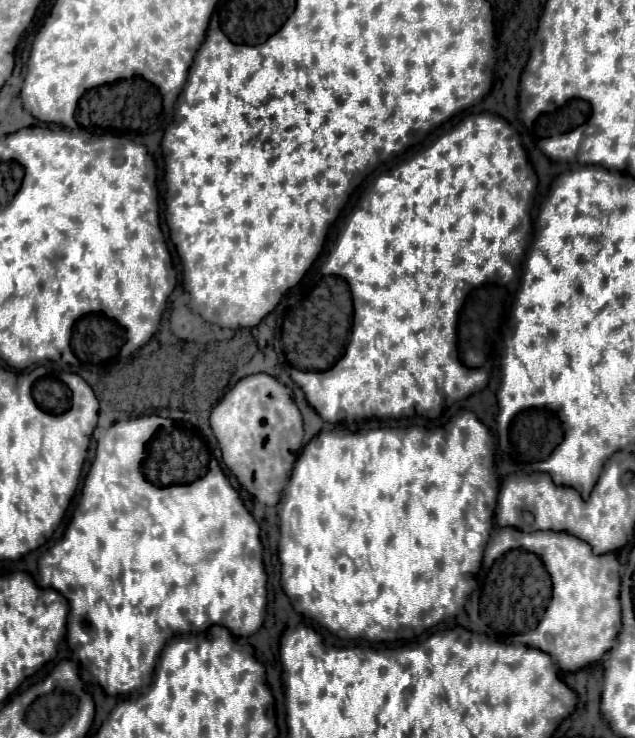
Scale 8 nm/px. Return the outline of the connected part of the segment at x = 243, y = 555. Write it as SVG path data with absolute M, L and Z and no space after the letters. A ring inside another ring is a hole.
M149 415L149 417L139 417L139 419L127 419L127 421L117 421L113 423L105 433L101 433L97 441L97 455L95 461L85 477L83 491L81 491L81 501L73 513L73 519L69 527L65 529L61 541L55 543L45 555L39 559L39 575L37 583L41 587L51 587L59 591L71 605L69 611L69 623L67 623L67 643L73 651L77 651L77 659L81 661L83 669L89 669L89 673L97 679L97 683L109 693L109 695L119 695L119 693L129 693L133 689L139 689L139 685L149 685L153 677L153 669L159 657L159 651L163 649L165 641L175 637L175 635L191 635L191 633L201 633L211 625L223 625L227 627L235 637L249 637L253 635L265 619L265 607L267 607L267 573L263 567L263 543L259 535L259 525L245 507L245 503L239 499L239 491L229 483L227 475L223 473L221 464L215 458L209 463L209 469L203 477L195 479L193 483L187 485L169 485L169 487L157 487L153 485L145 473L143 473L143 461L147 457L147 441L153 437L153 433L165 423L167 419L159 415Z

